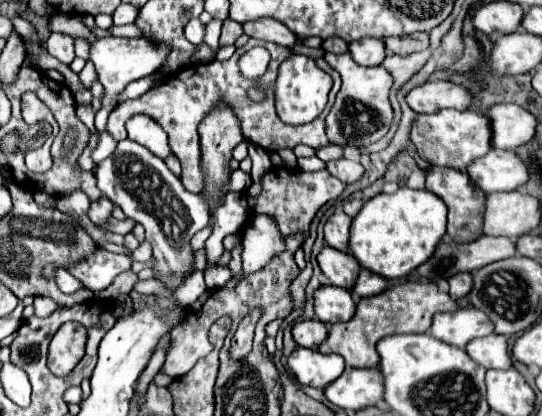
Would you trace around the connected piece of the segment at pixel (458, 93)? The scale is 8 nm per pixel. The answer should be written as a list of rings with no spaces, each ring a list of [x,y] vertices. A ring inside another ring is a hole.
[[[436,80],[436,82],[426,82],[414,88],[406,96],[406,100],[412,110],[426,112],[426,114],[432,114],[444,108],[468,110],[472,104],[472,92],[460,84]]]

